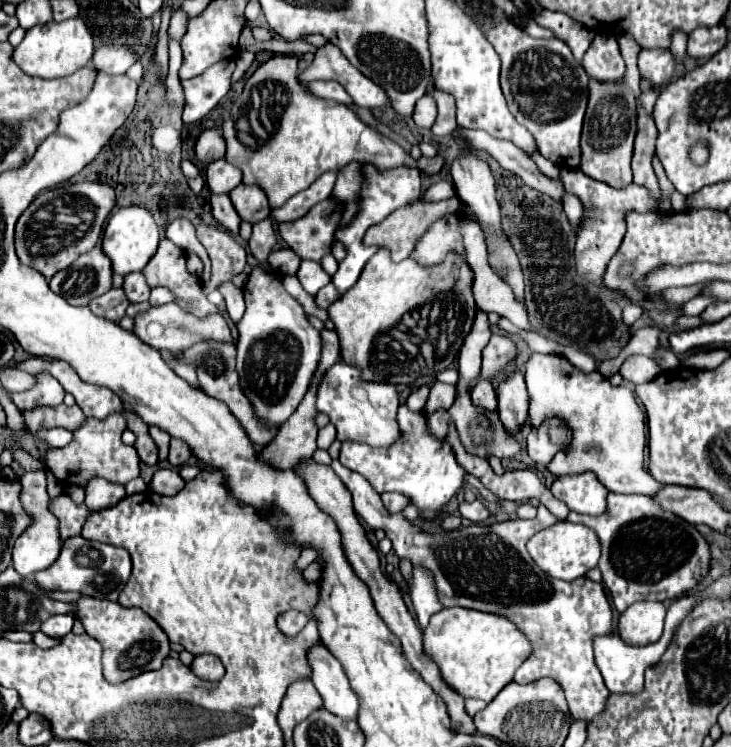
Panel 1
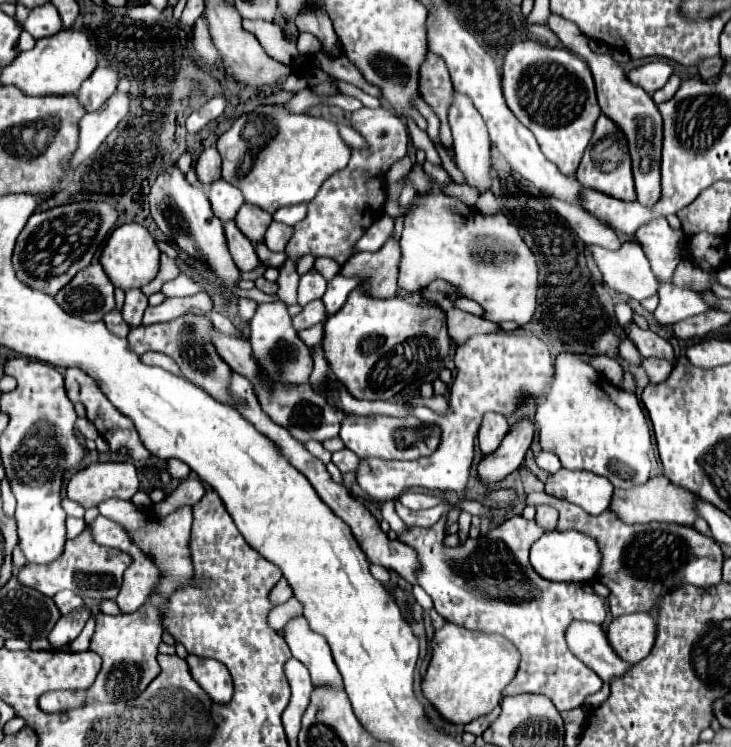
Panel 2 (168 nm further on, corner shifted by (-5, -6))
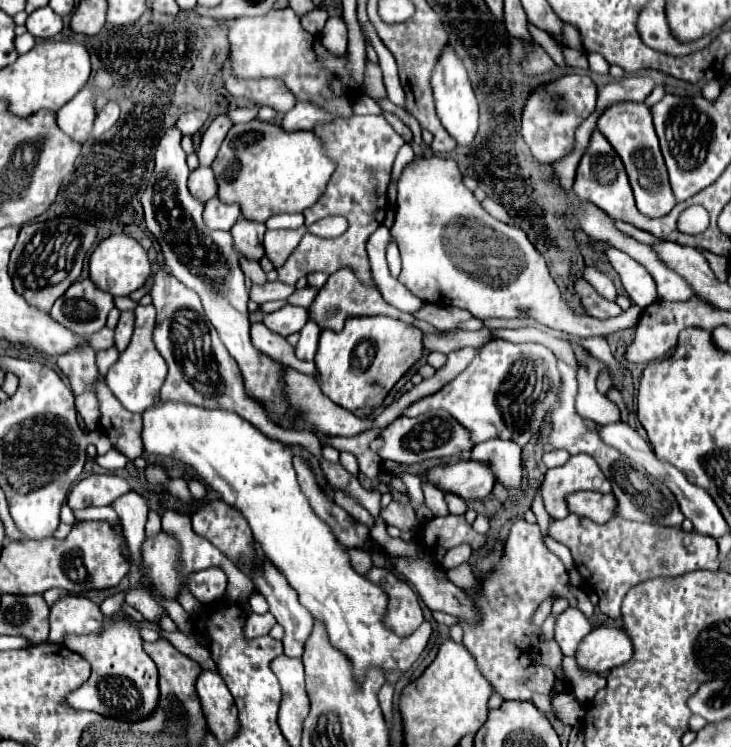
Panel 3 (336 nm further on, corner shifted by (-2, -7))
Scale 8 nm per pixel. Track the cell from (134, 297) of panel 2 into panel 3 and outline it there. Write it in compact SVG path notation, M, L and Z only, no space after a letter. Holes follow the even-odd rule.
M127 310L127 312L121 312L121 318L119 318L119 324L115 328L115 348L119 352L123 352L131 340L131 334L133 334L133 312Z

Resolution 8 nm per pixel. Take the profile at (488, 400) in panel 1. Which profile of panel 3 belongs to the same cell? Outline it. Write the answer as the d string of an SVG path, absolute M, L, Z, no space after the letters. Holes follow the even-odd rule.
M487 440L471 450L471 460L487 462L495 470L497 482L515 490L521 484L521 448L507 440Z

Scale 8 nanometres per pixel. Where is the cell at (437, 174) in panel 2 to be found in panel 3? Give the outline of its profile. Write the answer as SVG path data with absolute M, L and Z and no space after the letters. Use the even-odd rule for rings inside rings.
M439 156L415 158L403 168L399 178L399 196L397 196L395 224L391 228L391 236L395 238L403 260L403 270L399 274L399 282L403 286L407 286L423 302L439 306L457 306L469 310L479 320L517 318L519 316L517 308L527 308L529 316L533 316L543 326L563 330L573 336L589 338L589 336L609 336L613 332L633 328L641 314L641 308L635 304L623 314L607 320L575 314L563 300L555 280L547 270L545 258L531 244L527 234L517 226L503 224L493 216L489 216L485 208L477 202L473 192L463 184L463 174L459 172L457 162L451 158L439 158Z

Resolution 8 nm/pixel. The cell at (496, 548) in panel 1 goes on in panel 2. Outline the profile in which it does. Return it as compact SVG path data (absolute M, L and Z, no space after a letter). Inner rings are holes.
M514 515L514 519L506 519L502 525L490 529L486 535L478 539L468 537L458 547L444 545L444 519L440 519L432 527L408 527L402 531L398 541L412 547L418 555L418 585L432 597L434 609L448 621L456 625L464 625L466 629L500 633L510 639L520 655L520 667L512 683L504 689L504 695L520 695L520 693L542 693L552 699L558 711L570 711L584 705L584 699L602 689L602 679L586 667L566 645L566 629L572 621L590 621L604 623L606 619L606 601L600 597L590 583L552 583L542 579L528 561L530 545L544 535L544 527L536 521L528 521L522 515Z

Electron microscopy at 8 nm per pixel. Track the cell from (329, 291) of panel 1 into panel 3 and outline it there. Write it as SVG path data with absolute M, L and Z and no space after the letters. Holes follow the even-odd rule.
M283 306L281 310L277 310L277 312L271 312L271 314L265 314L265 318L263 318L263 324L271 330L271 332L275 332L275 334L279 334L279 336L289 336L289 334L293 334L293 332L299 332L303 326L305 326L305 322L307 322L307 318L309 318L309 314L307 314L307 310L305 308L301 308L301 306Z

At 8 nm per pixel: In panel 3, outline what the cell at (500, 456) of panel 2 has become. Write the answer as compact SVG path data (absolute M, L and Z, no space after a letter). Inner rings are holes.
M471 460L439 464L425 472L425 480L441 492L453 492L463 500L483 500L495 486L491 468Z

